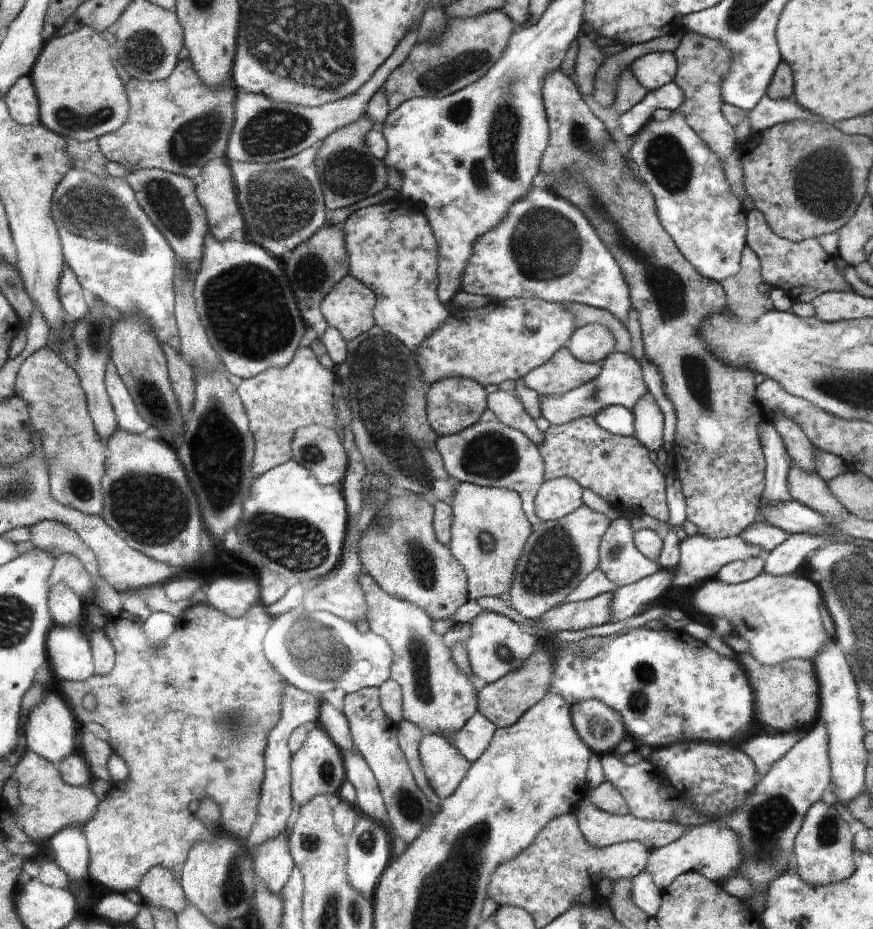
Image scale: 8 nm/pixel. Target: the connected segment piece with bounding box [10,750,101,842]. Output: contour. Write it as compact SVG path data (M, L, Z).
M37 752L26 753L12 777L19 782L21 801L10 812L31 842L50 839L69 826L85 827L98 817L101 803L98 794L92 788L68 784L59 766Z

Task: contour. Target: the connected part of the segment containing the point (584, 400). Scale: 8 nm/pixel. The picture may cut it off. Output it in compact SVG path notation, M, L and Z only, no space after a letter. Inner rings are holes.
M612 352L602 362L602 372L594 381L572 389L562 394L562 396L540 395L539 405L541 416L546 418L551 425L563 425L580 417L594 416L610 405L620 405L632 410L641 398L648 396L646 379L640 370L637 360L629 353Z

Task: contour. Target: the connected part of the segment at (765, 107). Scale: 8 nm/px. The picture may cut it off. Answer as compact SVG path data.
M764 96L754 109L747 112L747 121L752 135L763 133L774 125L792 119L816 119L814 114L802 108L796 101L790 102L786 99L772 100Z

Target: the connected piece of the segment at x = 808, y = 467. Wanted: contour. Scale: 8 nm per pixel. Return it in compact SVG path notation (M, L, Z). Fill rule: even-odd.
M776 413L772 421L775 423L775 429L782 437L791 458L800 466L803 466L805 471L816 471L816 466L812 459L813 444L808 440L798 423L782 413Z

